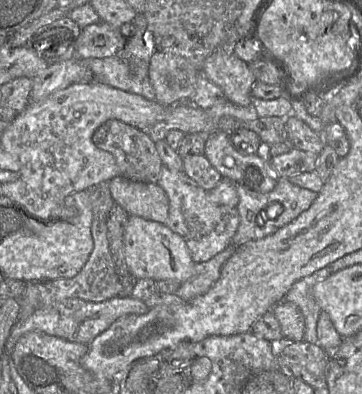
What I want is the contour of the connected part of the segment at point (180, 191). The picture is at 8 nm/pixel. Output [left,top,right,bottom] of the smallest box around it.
[158,164,240,263]

